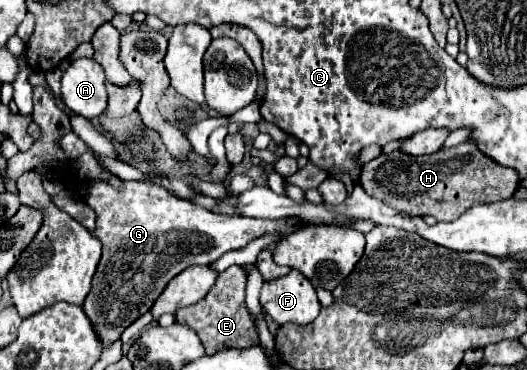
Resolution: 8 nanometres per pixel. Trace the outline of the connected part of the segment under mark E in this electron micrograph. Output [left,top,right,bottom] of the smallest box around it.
[174,266,258,354]

